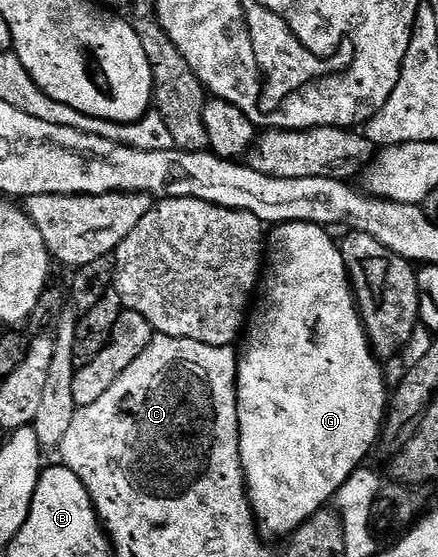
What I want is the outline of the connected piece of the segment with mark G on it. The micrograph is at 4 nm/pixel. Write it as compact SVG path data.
M287 221L284 225L274 226L266 234L265 264L262 266L257 292L253 297L253 308L246 318L247 342L243 345L243 353L241 349L238 354L239 374L235 380L235 390L239 404L239 458L243 464L243 479L247 482L247 497L251 501L251 509L255 512L258 528L268 538L286 538L306 523L314 513L324 508L328 504L327 500L330 502L336 496L339 488L353 475L355 469L367 461L366 457L370 455L375 440L380 440L381 430L385 425L385 414L388 412L389 386L383 382L384 366L371 352L371 342L368 341L363 321L359 318L359 307L355 304L351 280L347 278L347 268L339 245L327 233L330 232L322 225Z

